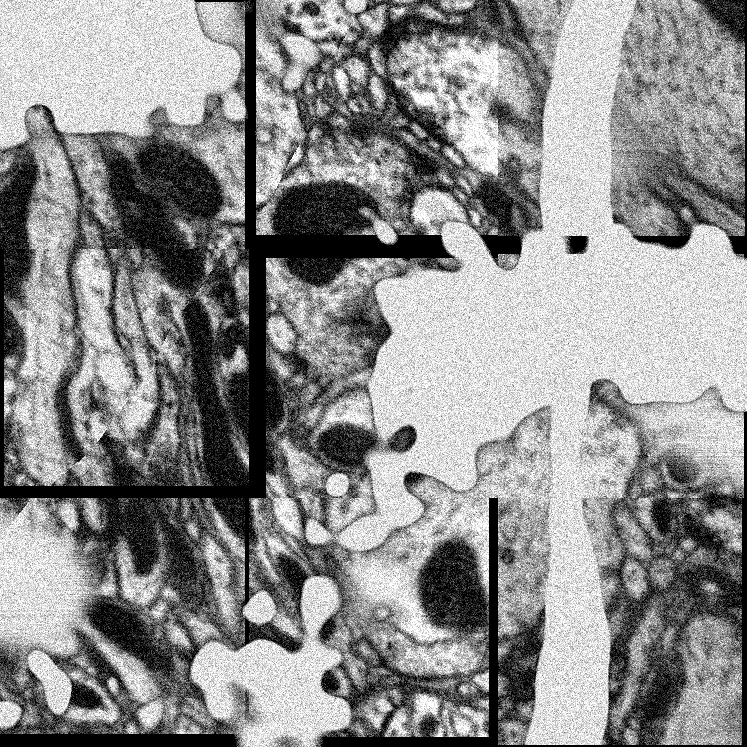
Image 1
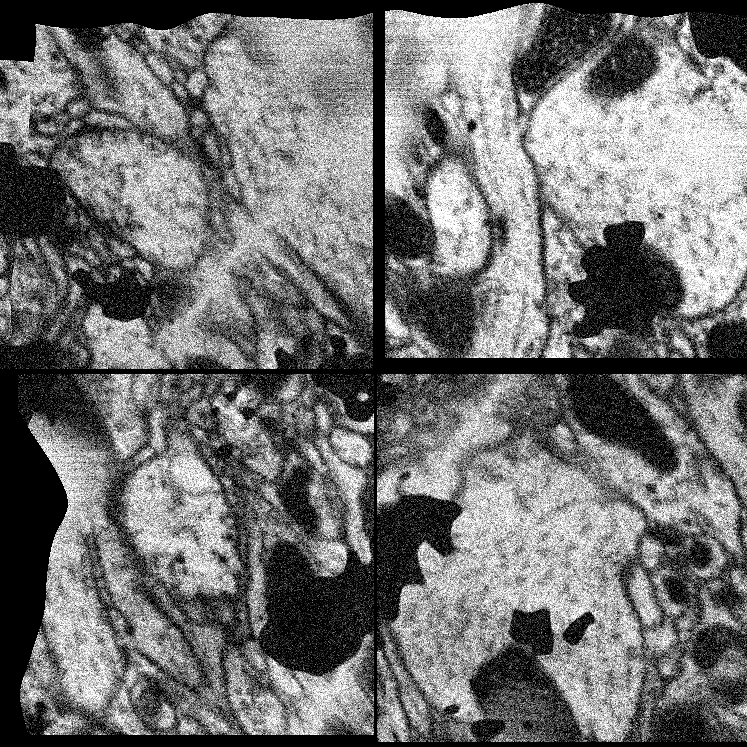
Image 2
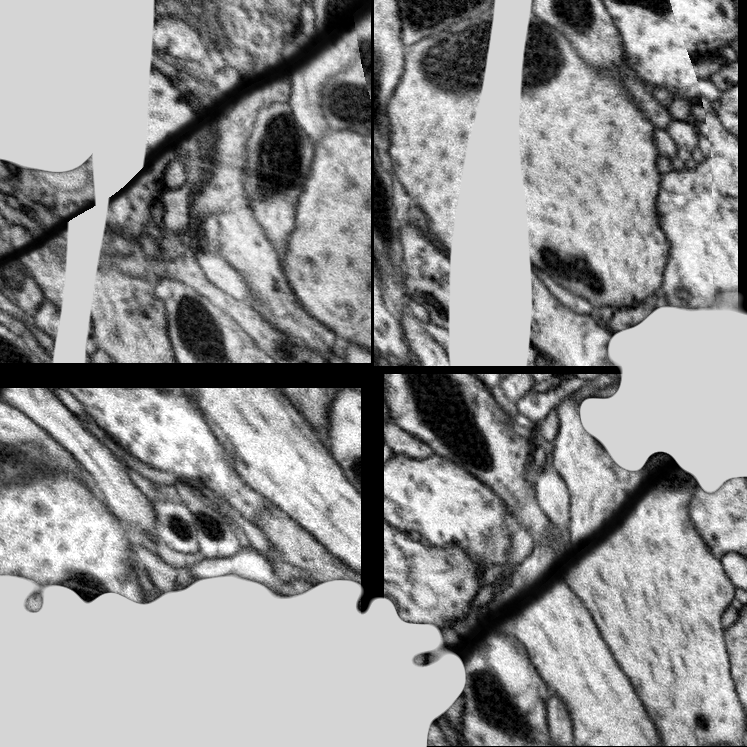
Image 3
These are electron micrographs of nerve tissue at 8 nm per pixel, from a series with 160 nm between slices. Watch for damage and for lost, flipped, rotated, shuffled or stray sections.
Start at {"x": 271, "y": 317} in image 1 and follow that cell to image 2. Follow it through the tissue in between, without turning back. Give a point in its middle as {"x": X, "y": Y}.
{"x": 355, "y": 449}

